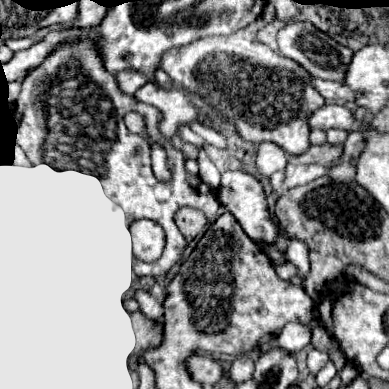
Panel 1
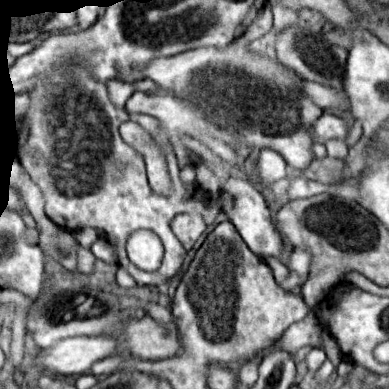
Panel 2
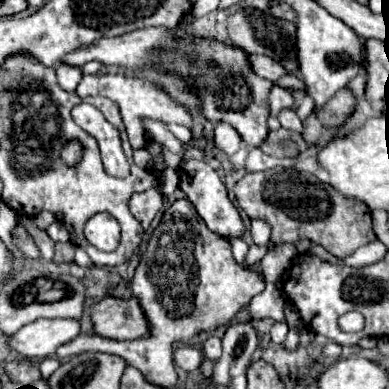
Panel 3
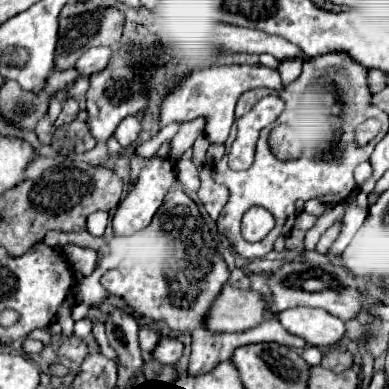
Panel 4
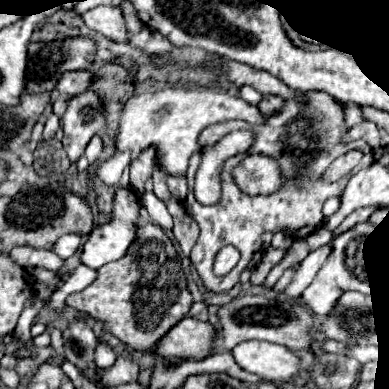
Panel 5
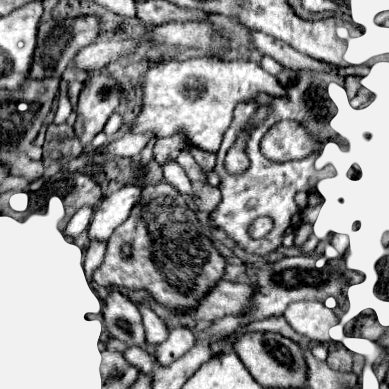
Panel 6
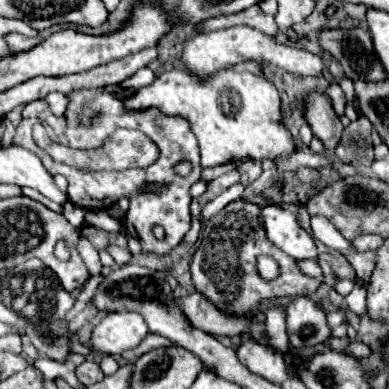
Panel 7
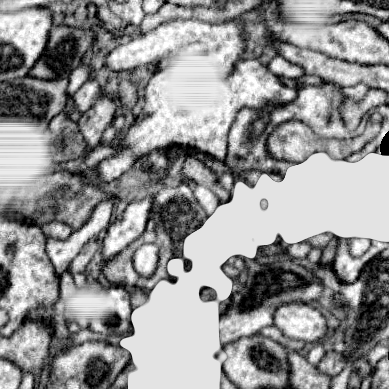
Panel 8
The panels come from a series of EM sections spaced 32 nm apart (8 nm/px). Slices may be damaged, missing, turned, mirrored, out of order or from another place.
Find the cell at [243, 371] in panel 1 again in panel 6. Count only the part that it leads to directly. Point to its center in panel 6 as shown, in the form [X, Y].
[157, 333]

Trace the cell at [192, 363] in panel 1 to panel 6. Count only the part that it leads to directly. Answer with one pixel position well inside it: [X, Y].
[182, 340]

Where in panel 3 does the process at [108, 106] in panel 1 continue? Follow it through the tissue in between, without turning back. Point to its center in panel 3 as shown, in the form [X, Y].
[22, 105]

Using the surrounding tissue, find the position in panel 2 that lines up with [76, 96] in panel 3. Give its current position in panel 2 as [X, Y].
[124, 114]

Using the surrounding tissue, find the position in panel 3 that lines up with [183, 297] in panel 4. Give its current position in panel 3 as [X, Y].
[177, 305]

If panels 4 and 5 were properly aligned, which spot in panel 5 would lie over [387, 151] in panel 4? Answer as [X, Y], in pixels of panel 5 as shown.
[363, 184]

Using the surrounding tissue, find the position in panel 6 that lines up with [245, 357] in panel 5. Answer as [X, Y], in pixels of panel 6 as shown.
[297, 318]

